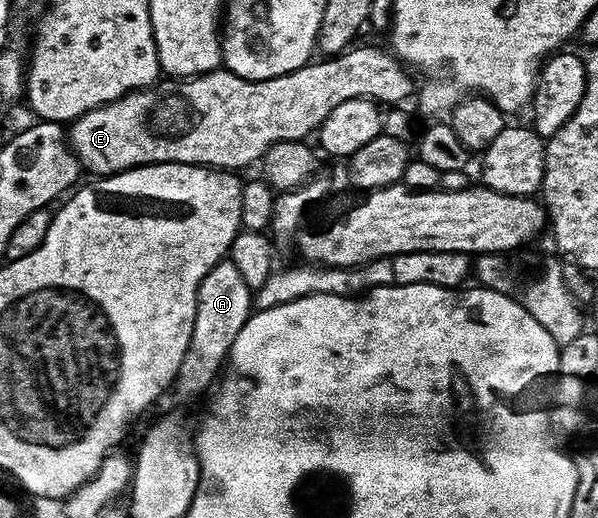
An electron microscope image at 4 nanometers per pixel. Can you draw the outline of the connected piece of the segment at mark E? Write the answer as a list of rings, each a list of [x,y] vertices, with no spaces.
[[[362,45],[318,60],[322,62],[314,60],[298,70],[255,82],[251,78],[236,76],[225,68],[209,70],[207,74],[198,74],[194,78],[159,80],[153,86],[134,90],[123,98],[97,106],[75,118],[68,126],[70,149],[78,158],[81,169],[91,170],[94,176],[118,174],[134,166],[154,166],[158,162],[241,171],[241,166],[250,166],[253,162],[255,165],[266,155],[268,148],[272,148],[272,144],[284,140],[309,139],[322,125],[328,112],[332,112],[336,104],[344,104],[344,100],[373,98],[379,104],[402,104],[413,90],[415,93],[416,82],[414,86],[410,79],[411,71],[389,49],[377,50],[374,46]]]

